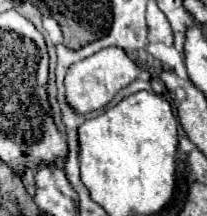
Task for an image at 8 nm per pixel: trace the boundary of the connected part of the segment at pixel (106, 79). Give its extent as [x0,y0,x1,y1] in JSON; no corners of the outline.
[66,46,142,114]

